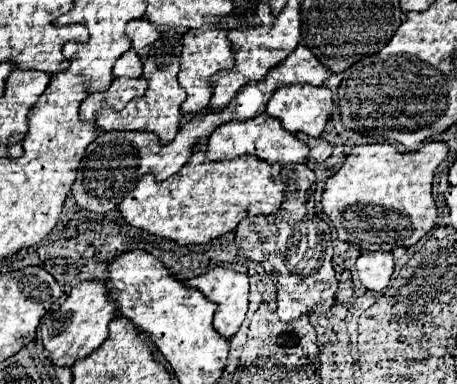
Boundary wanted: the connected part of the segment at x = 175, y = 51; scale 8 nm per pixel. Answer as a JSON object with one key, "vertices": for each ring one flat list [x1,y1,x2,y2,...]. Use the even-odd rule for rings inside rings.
{"vertices":[[168,32,160,36,156,44,152,44,148,52,148,60,144,62,144,78,148,82,144,96,128,102,124,110,114,110,114,108,98,110,96,120,102,130,150,130,160,136,162,144,168,144,174,140,180,128,180,104,186,98,186,92,182,90,176,78,180,70,180,46,182,46,180,32]]}

